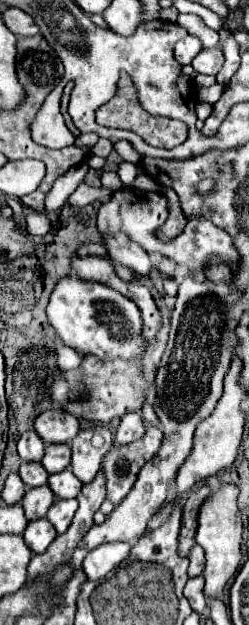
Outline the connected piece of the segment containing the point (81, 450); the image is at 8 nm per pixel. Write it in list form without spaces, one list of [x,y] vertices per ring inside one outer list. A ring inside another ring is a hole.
[[[95,425],[79,431],[69,447],[73,451],[71,471],[81,483],[91,483],[91,479],[101,469],[105,453],[113,447],[113,433],[107,427]]]

